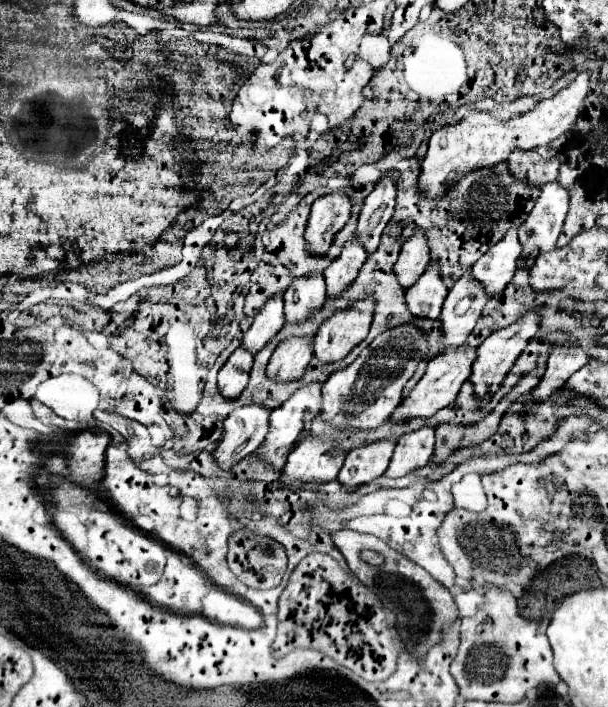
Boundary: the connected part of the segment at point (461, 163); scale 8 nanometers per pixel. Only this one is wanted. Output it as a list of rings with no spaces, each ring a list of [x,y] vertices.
[[[579,72],[575,80],[569,82],[569,86],[561,88],[555,96],[537,102],[525,114],[513,116],[509,120],[501,120],[491,112],[469,112],[469,116],[463,118],[461,122],[447,124],[435,130],[431,134],[429,150],[421,166],[419,190],[429,198],[435,198],[445,192],[447,184],[457,182],[463,174],[481,166],[493,166],[497,162],[505,162],[515,148],[521,150],[539,148],[563,136],[567,130],[571,130],[571,126],[577,122],[577,118],[583,112],[585,100],[589,96],[589,82],[591,82],[591,72]]]

